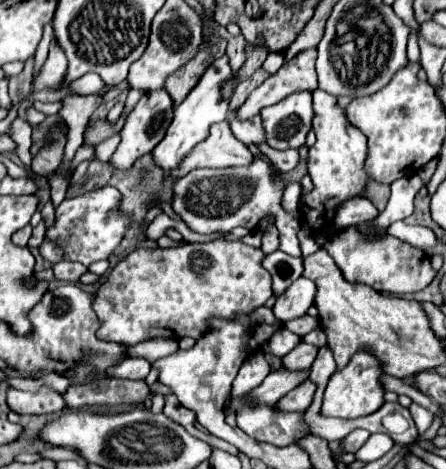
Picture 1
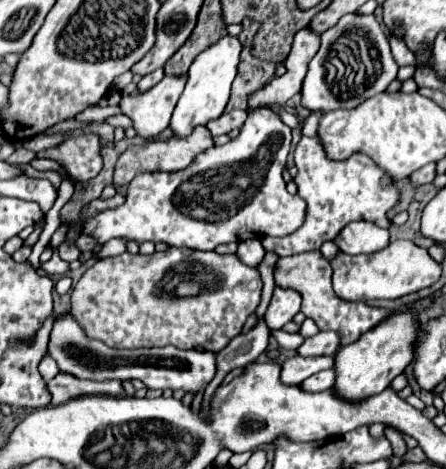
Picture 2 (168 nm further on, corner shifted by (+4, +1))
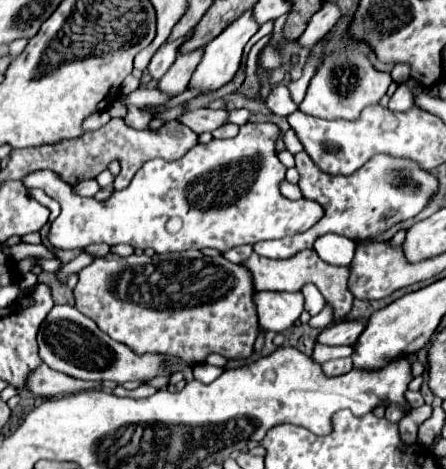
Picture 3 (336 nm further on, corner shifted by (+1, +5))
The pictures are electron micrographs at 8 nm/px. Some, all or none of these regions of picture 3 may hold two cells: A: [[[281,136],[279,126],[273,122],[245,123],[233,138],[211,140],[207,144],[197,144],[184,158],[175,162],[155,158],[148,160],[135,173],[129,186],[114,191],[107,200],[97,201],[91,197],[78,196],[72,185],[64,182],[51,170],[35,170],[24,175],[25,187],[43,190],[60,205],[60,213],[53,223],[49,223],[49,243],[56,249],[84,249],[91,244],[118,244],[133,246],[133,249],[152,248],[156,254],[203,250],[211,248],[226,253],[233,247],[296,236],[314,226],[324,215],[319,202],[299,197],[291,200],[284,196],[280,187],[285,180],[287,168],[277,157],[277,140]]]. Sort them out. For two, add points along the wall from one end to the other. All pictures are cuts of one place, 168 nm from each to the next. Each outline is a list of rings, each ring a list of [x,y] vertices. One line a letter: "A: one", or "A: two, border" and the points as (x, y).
A: one

